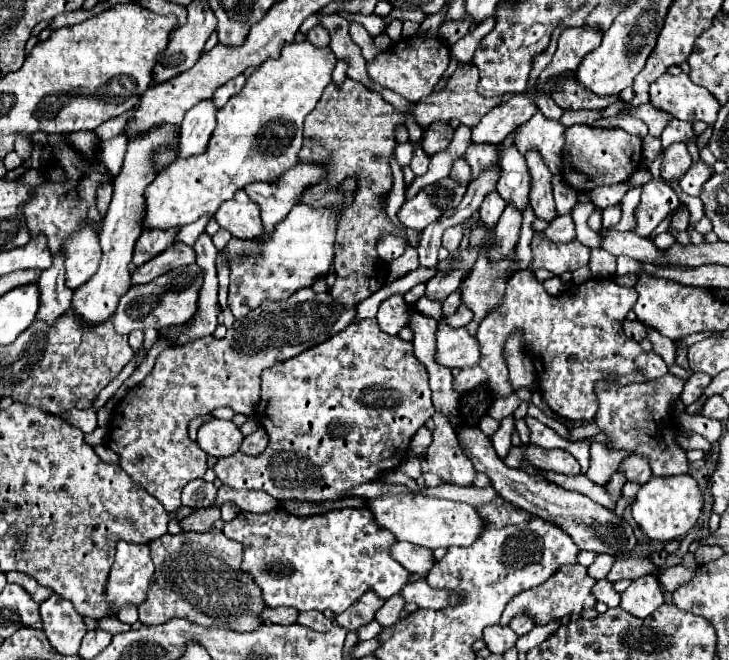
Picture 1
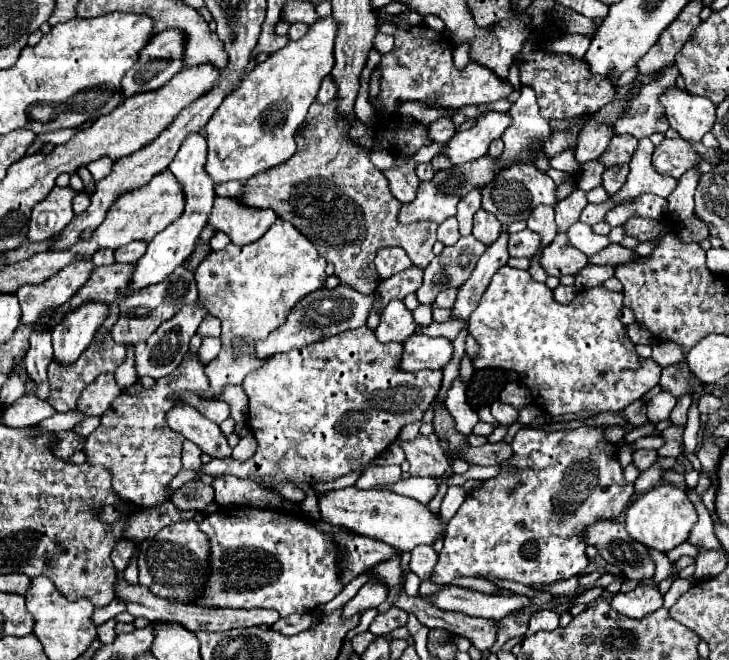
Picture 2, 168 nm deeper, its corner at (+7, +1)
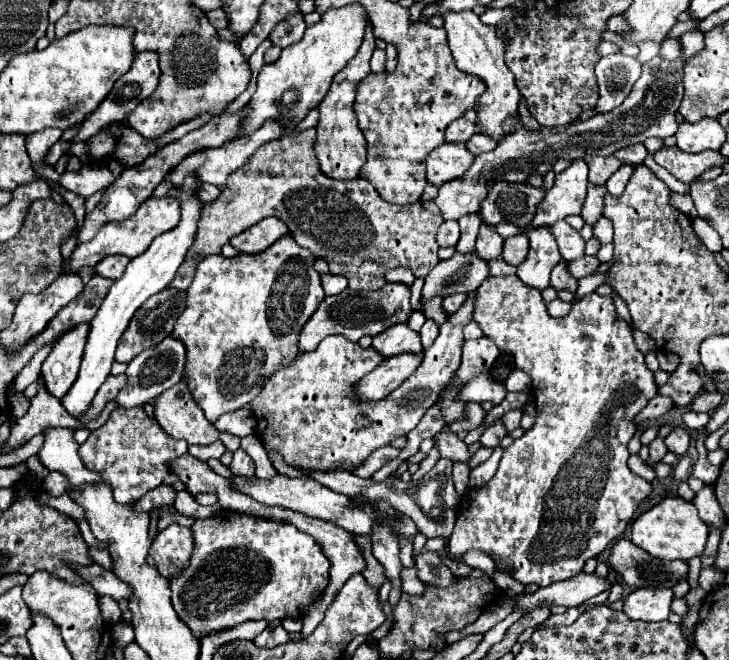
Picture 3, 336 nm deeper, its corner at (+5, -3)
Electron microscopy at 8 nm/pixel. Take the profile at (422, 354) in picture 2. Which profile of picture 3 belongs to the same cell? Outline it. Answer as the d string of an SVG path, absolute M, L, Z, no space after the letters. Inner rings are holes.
M404 352L400 356L386 358L376 370L372 370L360 384L356 386L356 394L362 400L380 400L388 396L396 386L400 386L408 376L416 372L424 358L424 352Z

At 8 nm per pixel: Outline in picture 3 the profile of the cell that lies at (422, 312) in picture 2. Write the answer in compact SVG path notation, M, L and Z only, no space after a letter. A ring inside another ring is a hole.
M426 320L422 330L420 330L420 336L422 336L422 346L428 348L436 340L436 336L438 336L438 324L434 320Z

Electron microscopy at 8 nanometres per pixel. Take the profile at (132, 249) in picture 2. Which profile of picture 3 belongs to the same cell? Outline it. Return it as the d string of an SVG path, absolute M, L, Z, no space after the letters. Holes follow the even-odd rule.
M116 254L116 256L106 256L104 260L100 260L100 264L96 264L94 270L96 270L96 274L100 274L100 276L118 280L118 278L124 274L128 262L130 262L128 256L120 256L120 254Z

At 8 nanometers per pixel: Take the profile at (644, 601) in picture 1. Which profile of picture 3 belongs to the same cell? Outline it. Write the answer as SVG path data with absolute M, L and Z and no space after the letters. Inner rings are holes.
M638 588L626 596L624 612L632 620L660 622L670 614L672 588Z

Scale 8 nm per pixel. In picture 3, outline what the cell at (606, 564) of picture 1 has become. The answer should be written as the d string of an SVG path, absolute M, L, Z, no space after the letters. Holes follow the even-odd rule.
M404 568L402 576L404 576L404 592L406 594L412 594L412 596L422 596L424 594L426 586L418 580L416 568Z

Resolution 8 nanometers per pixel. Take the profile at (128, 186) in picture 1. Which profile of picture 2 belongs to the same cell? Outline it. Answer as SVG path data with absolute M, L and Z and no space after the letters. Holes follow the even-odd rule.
M90 302L70 312L54 330L52 330L52 346L54 346L54 362L58 364L74 364L80 354L92 344L94 334L102 326L108 316L108 306Z

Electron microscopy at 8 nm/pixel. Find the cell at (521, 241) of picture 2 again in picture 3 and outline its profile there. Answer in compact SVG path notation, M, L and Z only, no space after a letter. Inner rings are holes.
M518 234L518 236L512 236L512 238L506 238L504 240L504 252L502 252L502 258L508 262L508 264L514 264L518 266L526 254L528 254L528 238L526 234Z

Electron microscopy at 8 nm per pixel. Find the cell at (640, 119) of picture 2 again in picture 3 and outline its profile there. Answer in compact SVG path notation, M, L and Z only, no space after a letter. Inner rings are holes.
M699 29L686 32L680 36L684 58L680 60L660 60L658 56L642 66L642 76L634 84L628 98L606 114L596 114L588 120L574 120L566 126L554 126L554 128L540 128L536 132L516 132L516 136L508 136L508 140L500 140L496 150L480 154L474 158L474 164L470 170L450 182L444 182L438 190L438 196L432 200L444 220L458 220L464 214L478 212L480 202L486 198L488 188L496 180L508 180L508 182L526 182L532 174L548 174L552 170L552 164L560 158L576 160L584 156L610 156L620 148L626 148L630 144L644 142L650 136L666 138L674 136L678 122L676 112L682 102L682 66L686 56L696 54L700 48L704 48L704 34Z

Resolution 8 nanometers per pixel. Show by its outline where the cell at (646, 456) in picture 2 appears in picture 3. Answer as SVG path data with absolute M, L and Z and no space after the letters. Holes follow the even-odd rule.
M656 438L656 440L650 442L650 460L652 460L652 462L660 462L666 452L668 452L668 448L666 448L666 444L662 442L662 438Z

